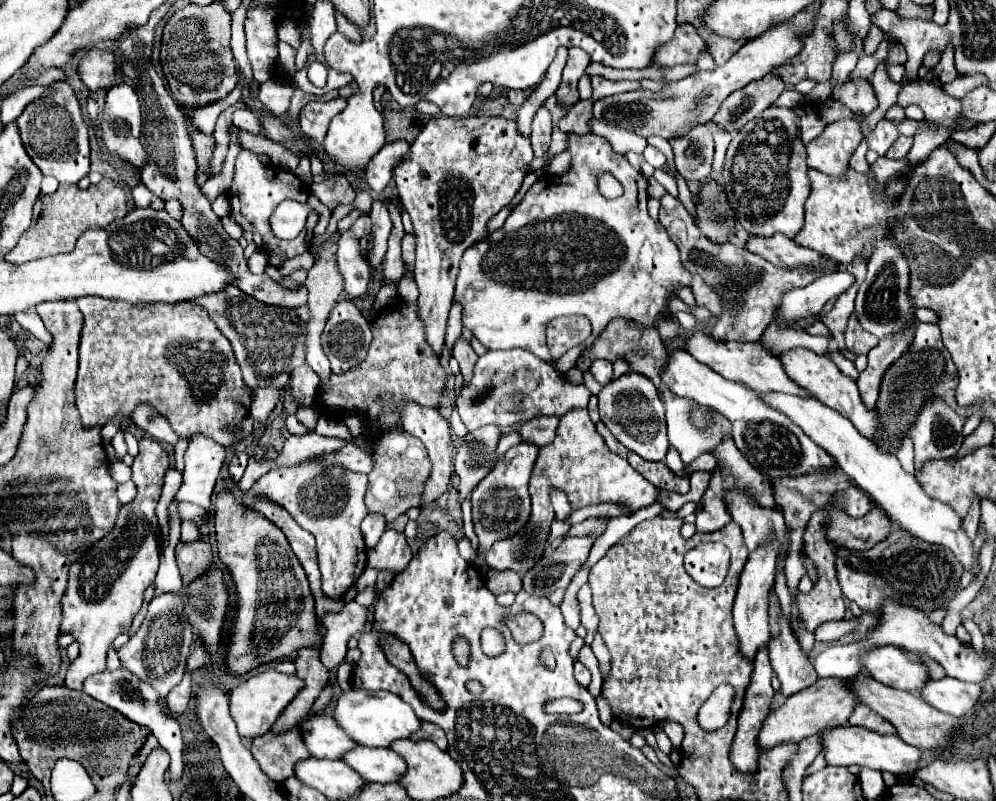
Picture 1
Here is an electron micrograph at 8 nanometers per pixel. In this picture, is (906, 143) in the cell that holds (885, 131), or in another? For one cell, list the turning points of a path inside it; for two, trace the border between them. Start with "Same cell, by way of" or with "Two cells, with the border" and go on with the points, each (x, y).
Two cells, with the border (885, 157), (885, 155), (888, 153), (888, 150), (896, 143), (896, 140), (898, 140), (898, 138), (901, 135)

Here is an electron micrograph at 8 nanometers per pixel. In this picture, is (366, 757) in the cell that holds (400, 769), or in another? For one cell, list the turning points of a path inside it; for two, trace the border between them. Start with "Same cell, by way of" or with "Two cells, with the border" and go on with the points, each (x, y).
Same cell, by way of (383, 759)

